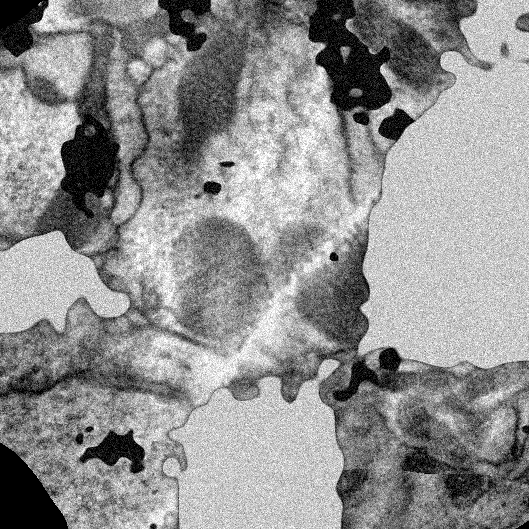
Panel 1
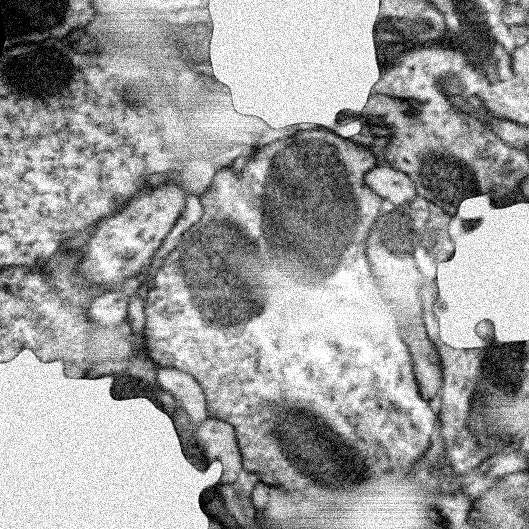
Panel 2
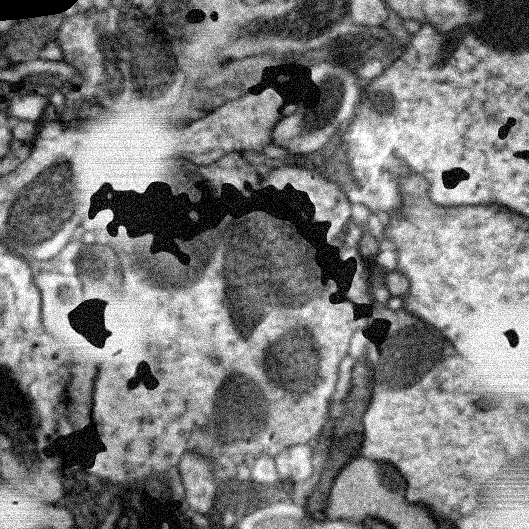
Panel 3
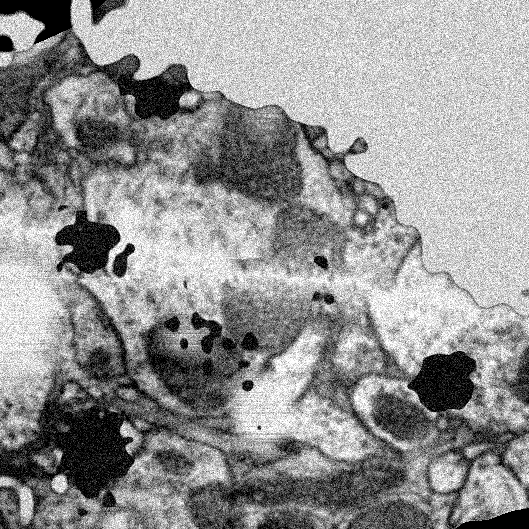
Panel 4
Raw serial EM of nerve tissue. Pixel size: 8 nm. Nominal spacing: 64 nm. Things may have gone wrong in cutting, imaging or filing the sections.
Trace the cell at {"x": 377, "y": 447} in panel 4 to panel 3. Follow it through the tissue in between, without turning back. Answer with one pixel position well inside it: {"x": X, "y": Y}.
{"x": 246, "y": 125}

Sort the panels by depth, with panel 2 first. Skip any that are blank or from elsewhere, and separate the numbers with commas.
2, 1, 3, 4

